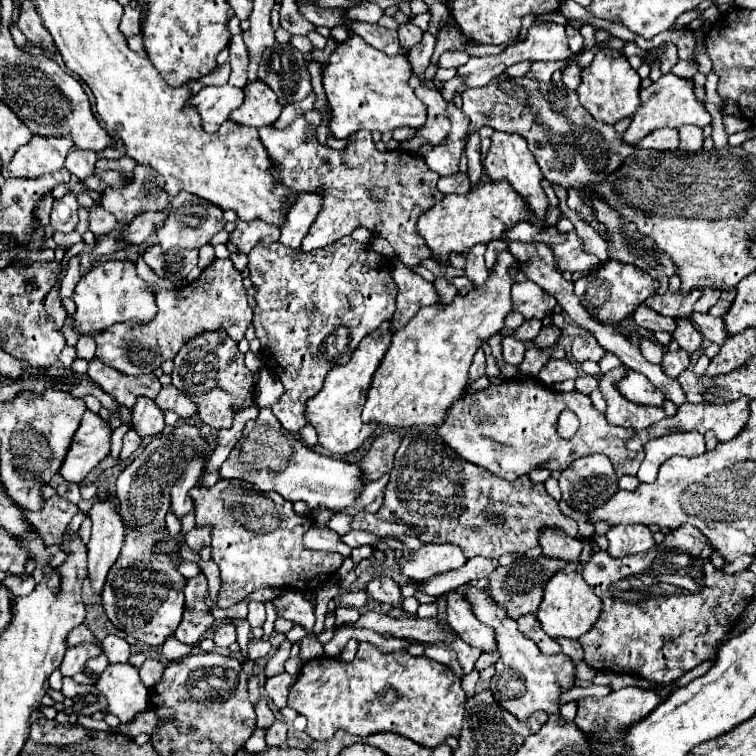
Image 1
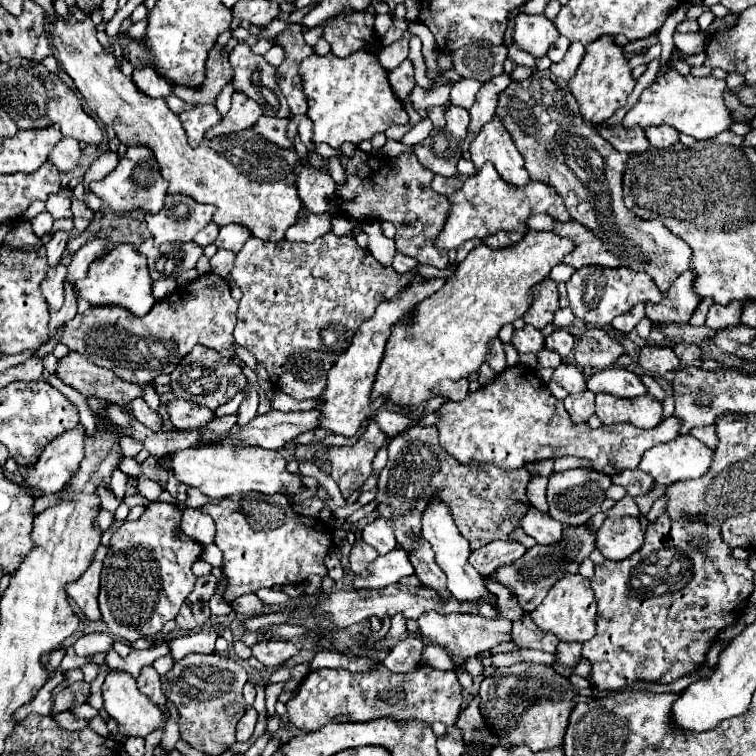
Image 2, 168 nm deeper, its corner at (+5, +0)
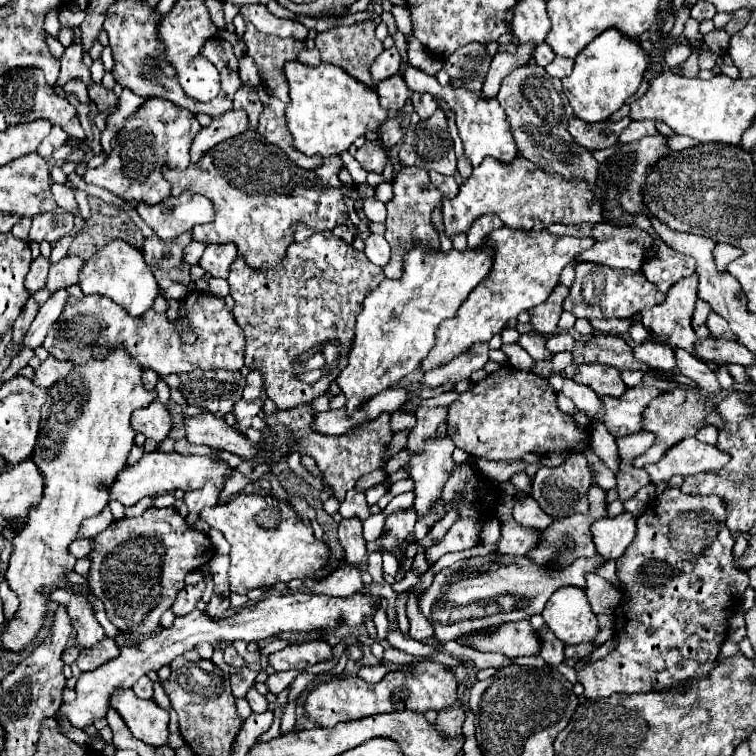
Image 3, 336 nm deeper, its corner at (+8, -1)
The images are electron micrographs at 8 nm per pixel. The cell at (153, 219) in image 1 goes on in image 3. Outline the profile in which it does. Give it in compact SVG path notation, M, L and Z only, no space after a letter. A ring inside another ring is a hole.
M62 287L58 291L54 291L50 295L50 299L40 307L36 319L32 321L26 337L24 337L24 345L26 347L40 347L46 333L52 329L52 325L58 321L58 315L62 315L62 309L66 307L70 293L68 287Z

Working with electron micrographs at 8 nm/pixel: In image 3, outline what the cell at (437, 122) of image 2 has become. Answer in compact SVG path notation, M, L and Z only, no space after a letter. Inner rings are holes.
M424 93L424 95L412 95L412 105L414 105L414 111L420 115L420 119L428 119L432 117L432 113L438 109L436 101L432 101L432 95L430 93Z

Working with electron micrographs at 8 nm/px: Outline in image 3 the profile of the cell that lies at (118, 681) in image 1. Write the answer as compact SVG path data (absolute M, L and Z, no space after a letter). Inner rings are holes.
M116 689L110 697L110 707L120 713L132 735L148 745L166 745L168 713L154 701L136 697L132 689Z

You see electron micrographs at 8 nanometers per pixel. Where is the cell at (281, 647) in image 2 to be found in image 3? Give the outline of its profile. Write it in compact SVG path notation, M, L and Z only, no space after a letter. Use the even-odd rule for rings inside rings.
M310 641L300 645L288 645L286 649L268 655L268 665L274 667L274 671L302 671L304 667L316 665L318 661L326 659L332 659L332 645L328 645L326 641Z

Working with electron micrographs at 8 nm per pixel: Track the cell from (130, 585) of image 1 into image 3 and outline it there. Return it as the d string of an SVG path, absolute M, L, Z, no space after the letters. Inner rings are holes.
M150 507L140 517L112 521L108 529L96 535L94 543L90 553L92 567L88 571L92 593L104 603L110 623L132 635L156 633L162 627L160 617L174 605L184 577L214 557L210 539L190 529L174 507Z

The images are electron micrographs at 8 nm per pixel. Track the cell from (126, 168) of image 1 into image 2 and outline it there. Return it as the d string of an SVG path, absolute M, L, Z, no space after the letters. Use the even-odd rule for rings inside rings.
M61 190L57 196L51 196L47 202L45 202L45 210L53 216L53 220L59 220L59 218L71 218L71 204L69 204L69 198L65 196L65 192Z

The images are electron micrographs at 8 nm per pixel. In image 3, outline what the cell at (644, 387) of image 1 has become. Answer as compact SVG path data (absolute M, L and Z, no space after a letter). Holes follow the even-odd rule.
M580 365L576 375L576 383L588 385L598 393L598 397L622 397L626 393L626 383L620 377L620 371L610 365Z

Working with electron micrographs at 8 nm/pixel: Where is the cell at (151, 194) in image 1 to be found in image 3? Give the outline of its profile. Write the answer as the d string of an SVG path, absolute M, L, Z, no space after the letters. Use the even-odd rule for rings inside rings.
M148 99L118 131L112 155L100 167L86 169L84 181L104 187L124 201L156 205L170 195L170 183L162 177L162 167L188 167L190 145L200 129L202 125L188 109L182 109L172 101Z

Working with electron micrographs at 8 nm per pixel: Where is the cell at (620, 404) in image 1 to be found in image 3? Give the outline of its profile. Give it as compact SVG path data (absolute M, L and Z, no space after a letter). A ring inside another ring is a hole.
M638 385L630 387L622 397L602 397L604 407L604 425L614 437L630 435L642 431L642 417L646 405L660 395L660 389L654 385Z

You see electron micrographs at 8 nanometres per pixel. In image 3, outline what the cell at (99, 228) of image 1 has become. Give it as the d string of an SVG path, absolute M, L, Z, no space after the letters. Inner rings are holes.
M54 183L52 185L52 193L54 193L54 201L58 207L64 207L68 211L78 211L78 203L74 199L74 191L68 189L66 185L58 185Z

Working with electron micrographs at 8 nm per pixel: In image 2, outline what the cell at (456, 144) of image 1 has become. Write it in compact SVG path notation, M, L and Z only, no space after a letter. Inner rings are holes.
M449 106L447 124L443 128L435 128L427 140L413 146L413 154L417 160L439 176L455 176L457 162L461 158L461 142L467 136L469 112L459 106Z

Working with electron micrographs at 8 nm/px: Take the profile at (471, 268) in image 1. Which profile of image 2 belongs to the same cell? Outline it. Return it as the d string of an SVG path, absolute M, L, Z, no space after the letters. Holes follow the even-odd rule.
M325 234L315 242L265 242L257 238L249 238L245 246L235 256L235 266L231 270L231 278L241 288L243 298L237 310L237 326L233 338L239 346L247 348L259 364L265 366L269 380L281 392L297 398L317 398L325 390L325 376L329 368L335 364L337 356L345 352L349 340L357 332L357 328L371 316L381 300L393 298L401 292L415 274L425 279L451 278L457 266L438 269L429 265L419 264L407 274L397 274L391 266L379 264L367 248L359 248L353 236L335 236Z

